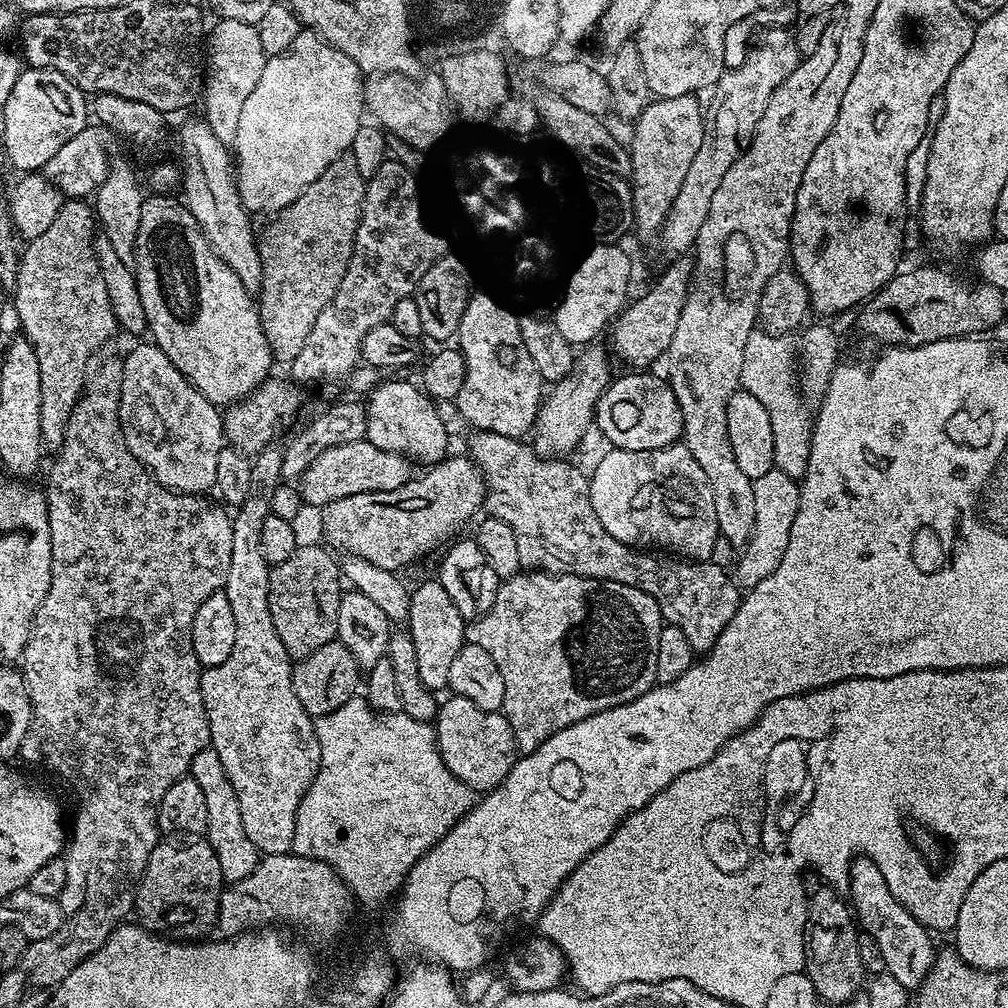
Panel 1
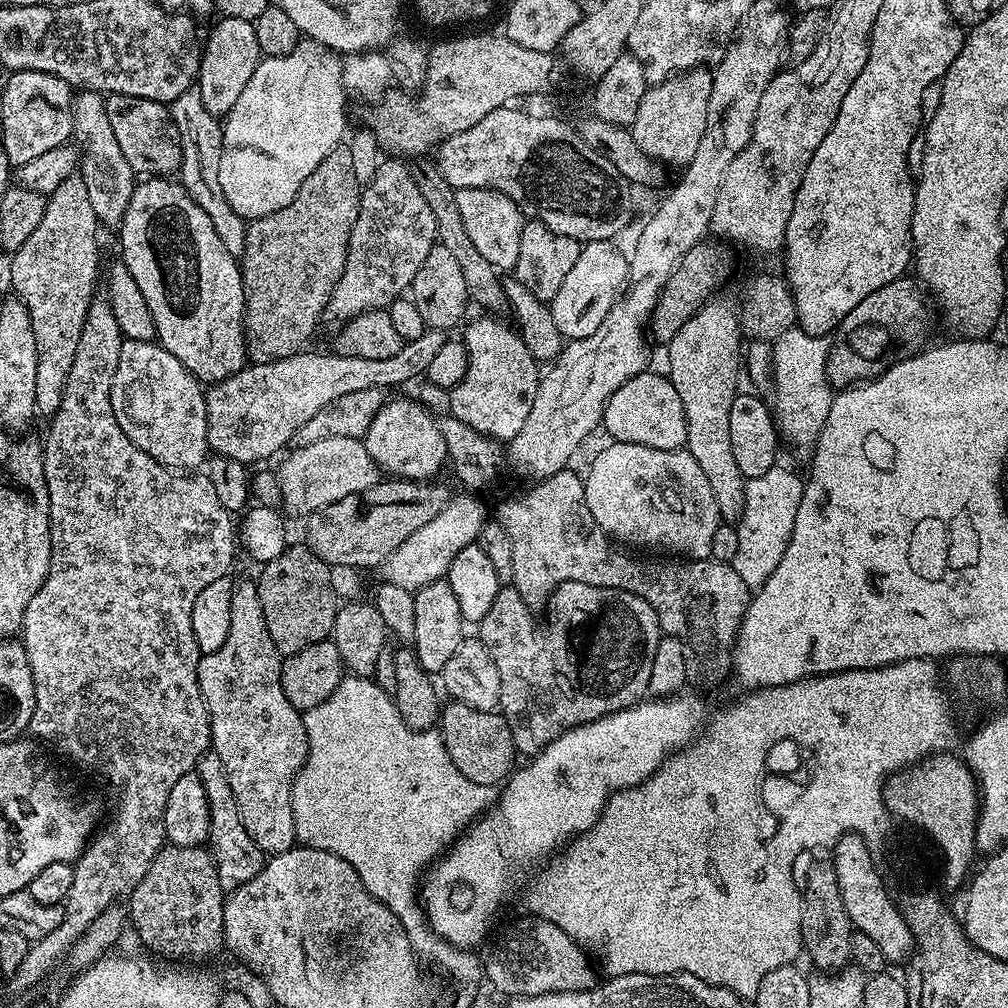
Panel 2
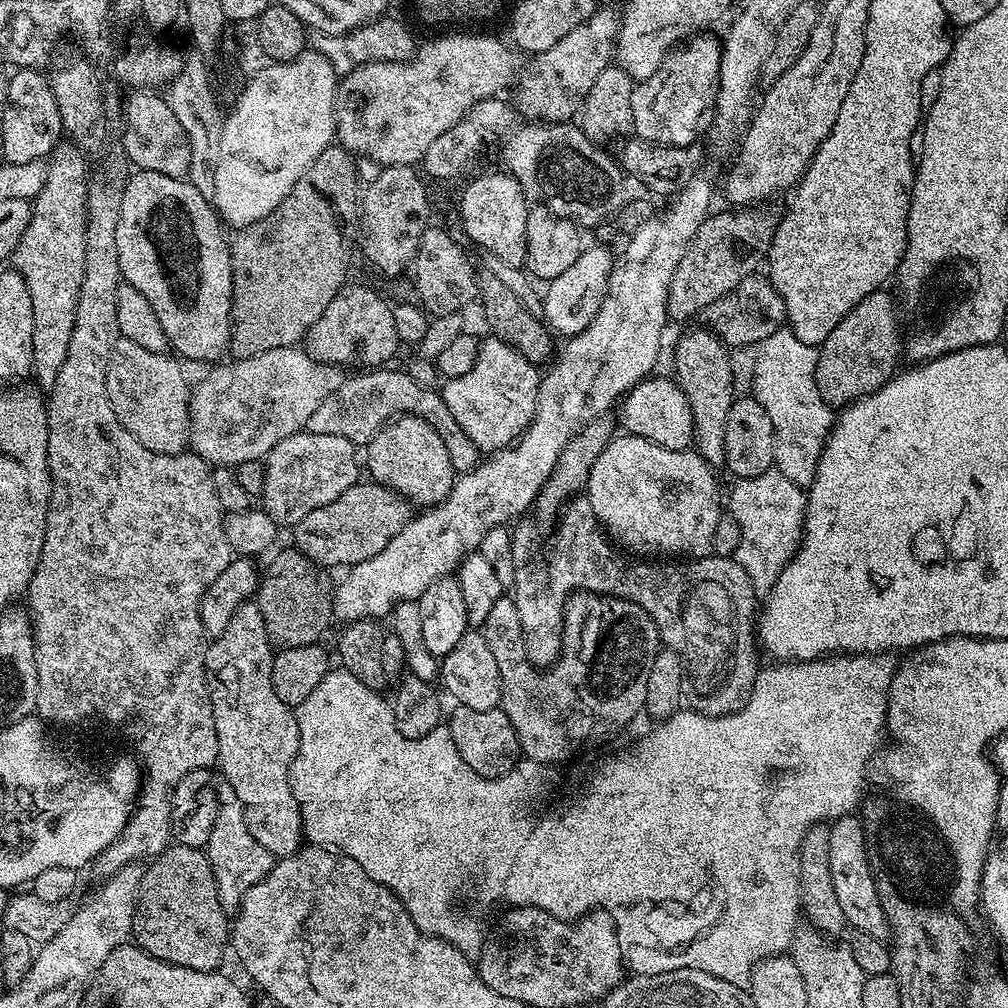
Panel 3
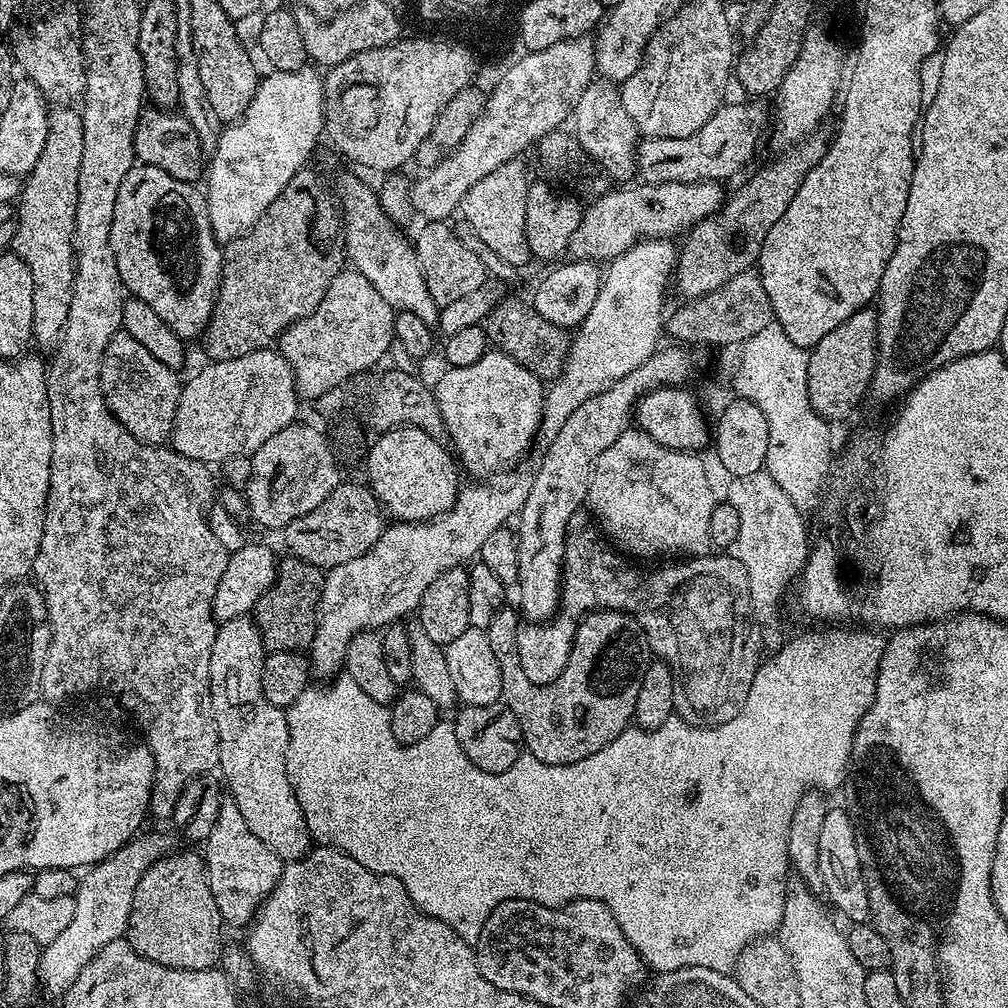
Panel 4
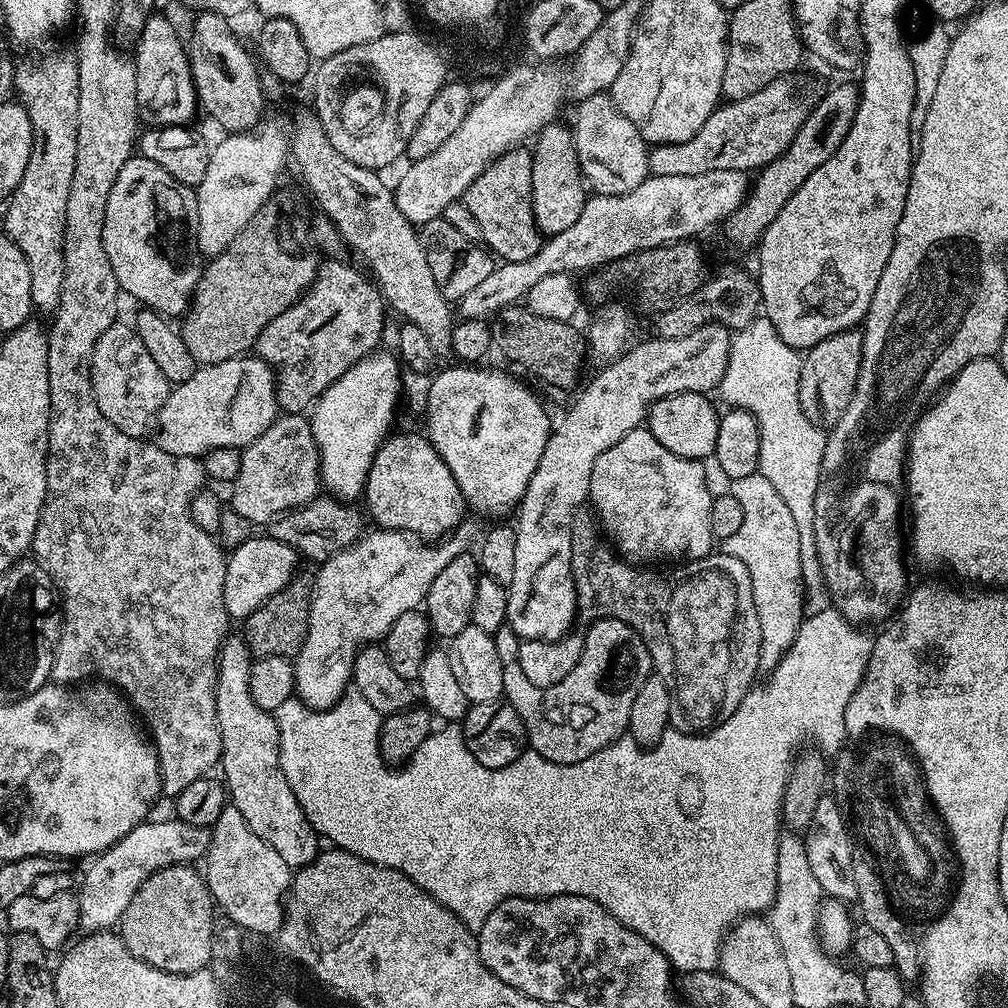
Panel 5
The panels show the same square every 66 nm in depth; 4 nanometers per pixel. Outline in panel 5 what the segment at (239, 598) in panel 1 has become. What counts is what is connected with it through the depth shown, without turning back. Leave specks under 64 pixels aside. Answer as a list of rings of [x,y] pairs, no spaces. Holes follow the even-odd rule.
[[[232,634],[220,647],[220,659],[216,665],[216,717],[218,730],[222,734],[222,769],[223,783],[226,785],[226,796],[232,805],[246,818],[246,826],[266,842],[266,846],[274,846],[274,851],[293,870],[306,867],[314,862],[322,851],[321,837],[316,835],[314,826],[306,818],[294,790],[290,790],[290,782],[286,782],[286,774],[282,774],[280,765],[280,735],[273,713],[262,710],[258,702],[250,694],[250,670],[253,662],[252,651],[240,634]]]

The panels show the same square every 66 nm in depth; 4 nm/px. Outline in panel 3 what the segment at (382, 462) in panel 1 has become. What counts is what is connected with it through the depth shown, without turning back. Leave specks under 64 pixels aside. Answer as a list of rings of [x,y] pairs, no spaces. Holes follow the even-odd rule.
[[[307,430],[282,438],[263,461],[265,470],[262,493],[263,511],[277,525],[294,526],[310,510],[318,506],[330,506],[334,498],[346,494],[362,476],[362,460],[356,457],[357,445],[351,444],[338,434],[314,434]],[[361,472],[361,476],[360,476]]]

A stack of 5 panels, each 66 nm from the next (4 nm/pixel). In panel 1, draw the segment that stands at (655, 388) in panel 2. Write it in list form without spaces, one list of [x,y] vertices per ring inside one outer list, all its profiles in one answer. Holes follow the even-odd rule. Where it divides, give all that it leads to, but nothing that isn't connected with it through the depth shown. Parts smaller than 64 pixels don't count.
[[[632,370],[629,376],[617,375],[600,395],[596,404],[595,427],[609,440],[612,448],[658,450],[669,448],[684,435],[682,410],[674,398],[672,385],[663,375],[651,376],[648,370]]]

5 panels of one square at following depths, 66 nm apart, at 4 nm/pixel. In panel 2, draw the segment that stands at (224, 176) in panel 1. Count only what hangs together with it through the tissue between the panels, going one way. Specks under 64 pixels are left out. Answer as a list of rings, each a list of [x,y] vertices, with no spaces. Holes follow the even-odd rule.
[[[199,87],[188,88],[187,92],[180,94],[169,105],[169,112],[175,128],[179,132],[180,145],[182,146],[182,162],[178,178],[184,189],[194,198],[194,202],[205,210],[207,217],[214,224],[215,233],[226,246],[227,252],[232,256],[241,257],[245,250],[245,230],[247,223],[240,215],[234,213],[226,196],[219,185],[219,163],[222,160],[223,127],[219,119],[207,110],[202,102]]]

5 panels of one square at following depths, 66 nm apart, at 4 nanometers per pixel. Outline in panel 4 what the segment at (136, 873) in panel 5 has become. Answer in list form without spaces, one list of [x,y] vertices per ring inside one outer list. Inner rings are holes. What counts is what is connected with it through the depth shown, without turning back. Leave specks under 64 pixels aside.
[[[143,836],[129,840],[101,864],[91,865],[83,873],[85,876],[79,877],[74,919],[70,921],[70,926],[66,926],[66,930],[62,930],[62,934],[58,934],[58,938],[54,938],[54,942],[43,945],[40,954],[40,984],[43,991],[45,988],[50,995],[63,997],[74,978],[82,974],[82,970],[95,958],[98,950],[127,933],[126,917],[134,902],[134,890],[142,874],[146,874],[146,870],[150,870],[150,866],[154,866],[154,862],[166,852],[162,837]]]

